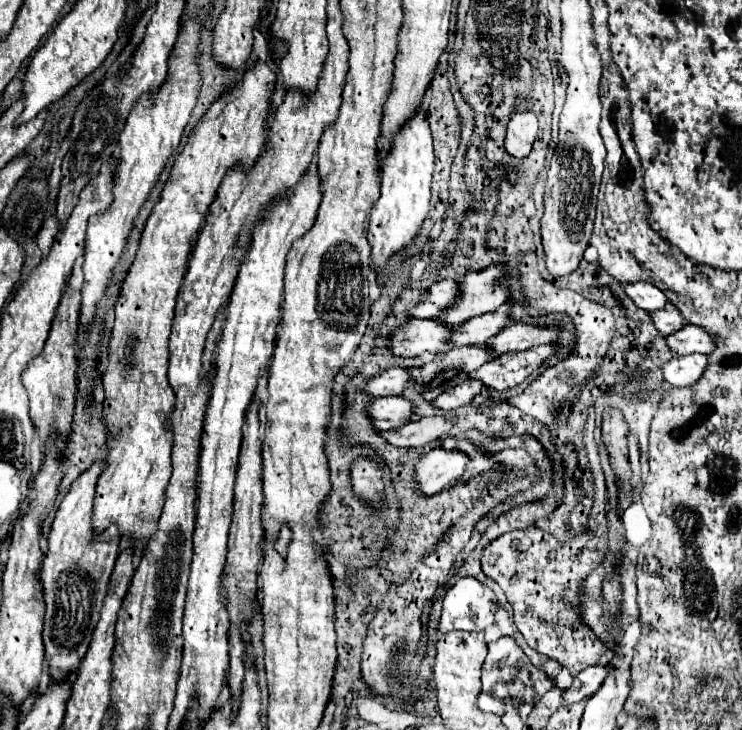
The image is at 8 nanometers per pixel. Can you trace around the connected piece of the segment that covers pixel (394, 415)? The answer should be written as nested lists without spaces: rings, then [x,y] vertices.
[[[403,396],[375,398],[369,406],[369,416],[373,418],[373,426],[381,432],[399,430],[413,416],[413,402]]]

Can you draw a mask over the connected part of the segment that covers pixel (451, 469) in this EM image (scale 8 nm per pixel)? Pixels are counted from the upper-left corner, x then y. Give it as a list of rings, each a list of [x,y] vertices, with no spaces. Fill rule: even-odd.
[[[433,448],[415,466],[417,484],[421,494],[435,494],[445,486],[453,484],[467,468],[471,458],[461,450]]]

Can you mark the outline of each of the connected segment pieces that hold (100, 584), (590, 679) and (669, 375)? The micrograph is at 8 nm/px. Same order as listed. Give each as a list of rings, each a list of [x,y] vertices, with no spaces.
[[[99,458],[85,470],[69,488],[69,494],[63,498],[53,528],[49,534],[49,550],[41,566],[41,582],[45,590],[45,658],[49,662],[49,672],[53,678],[61,678],[65,672],[75,672],[81,664],[91,634],[99,622],[99,612],[107,596],[107,586],[111,572],[119,556],[121,534],[115,522],[109,524],[103,532],[95,534],[93,528],[93,504],[95,504],[95,482],[105,470],[107,458]]]
[[[593,664],[585,668],[579,676],[573,678],[571,688],[565,690],[565,704],[573,704],[583,698],[591,698],[599,690],[601,682],[605,682],[609,672],[613,672],[611,664]]]
[[[689,354],[689,356],[675,356],[669,364],[663,366],[663,378],[673,388],[685,388],[699,382],[709,366],[707,354]]]

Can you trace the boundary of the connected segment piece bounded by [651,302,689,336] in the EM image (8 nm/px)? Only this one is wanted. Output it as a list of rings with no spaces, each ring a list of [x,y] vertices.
[[[667,302],[667,306],[663,310],[651,312],[651,318],[653,318],[657,330],[661,330],[661,334],[665,334],[665,336],[669,336],[675,330],[681,330],[683,326],[689,324],[687,318],[683,318],[683,314],[671,302]]]

